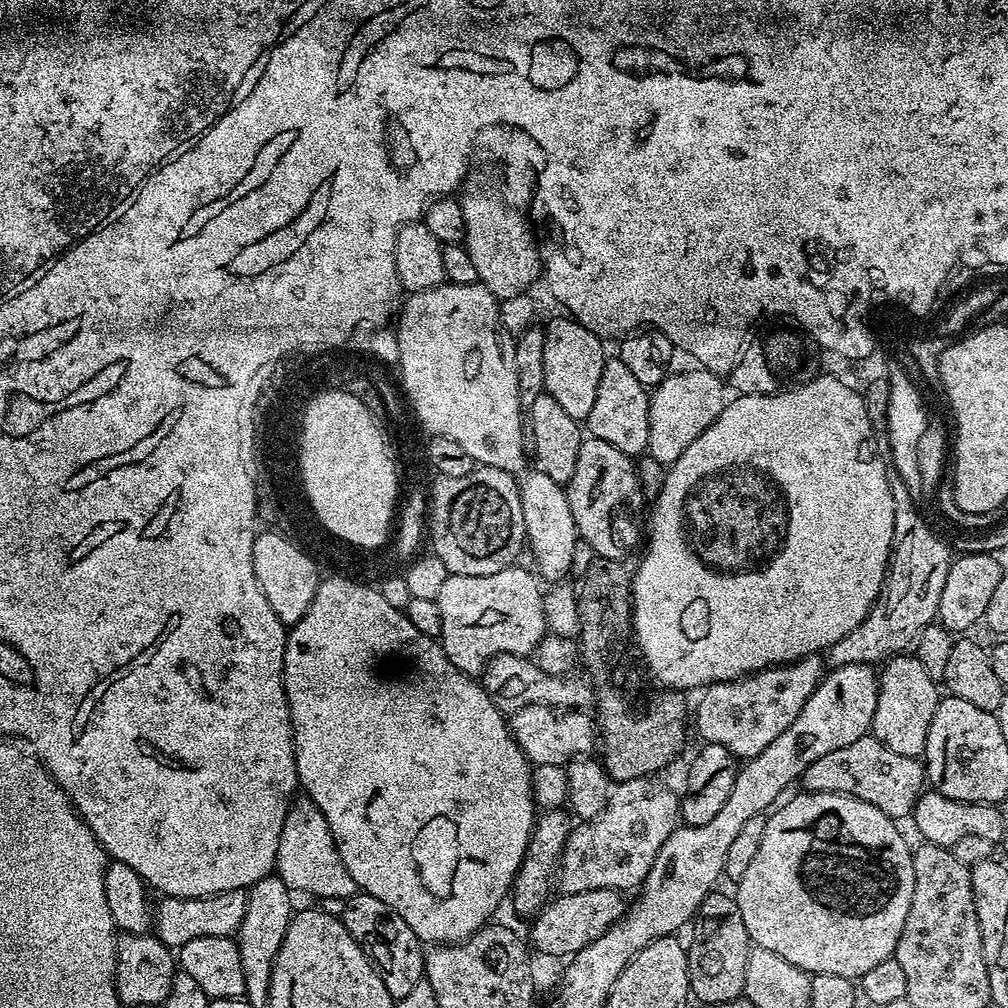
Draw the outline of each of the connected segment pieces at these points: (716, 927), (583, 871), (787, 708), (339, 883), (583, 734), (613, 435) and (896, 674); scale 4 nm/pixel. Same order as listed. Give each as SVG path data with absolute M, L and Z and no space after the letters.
M714 890L702 902L694 917L692 941L687 941L688 986L693 997L702 1003L714 1006L718 1002L730 1002L744 995L746 986L746 962L754 947L748 937L746 922L742 922L742 910L738 910L735 895L728 896Z
M645 778L616 784L611 789L607 804L597 818L577 823L569 831L568 841L564 847L562 867L558 872L558 880L564 883L564 892L581 892L582 890L602 890L603 888L639 889L646 874L650 874L650 866L654 866L654 858L658 858L658 850L662 850L662 842L670 838L670 834L678 826L678 796L668 788L659 784L659 779Z
M819 655L804 656L790 664L778 664L775 668L764 668L760 672L753 672L751 676L742 676L738 680L707 685L699 693L699 696L701 695L700 705L697 708L695 705L694 708L694 728L696 724L696 732L701 736L700 740L704 744L724 746L735 757L746 761L751 756L762 754L762 750L766 750L766 746L770 746L770 742L774 742L774 738L778 738L778 734L782 734L782 730L786 730L790 722L798 718L802 706L806 706L810 694L814 694L825 672L825 661Z
M307 798L300 799L289 807L286 818L282 822L275 875L280 876L282 882L293 893L305 892L308 896L325 896L328 900L337 896L337 901L343 902L348 897L355 896L358 891L354 878L350 878L338 854L336 843L330 834L330 826L318 810L318 806Z
M548 704L522 706L522 710L511 713L507 721L510 735L522 750L522 754L533 765L567 765L577 757L587 757L598 744L598 733L591 715L584 710L561 710Z
M618 358L605 359L602 379L598 382L598 395L594 398L594 407L586 421L587 435L602 438L602 442L610 442L610 446L622 450L622 454L627 456L644 456L648 451L647 438L650 435L649 395L649 389L644 388L638 378L634 378L626 362Z
M915 654L892 657L879 669L878 706L874 706L874 722L871 735L881 740L897 754L923 757L926 734L934 718L934 710L940 705L941 693L936 693L937 681L932 680L926 667Z

